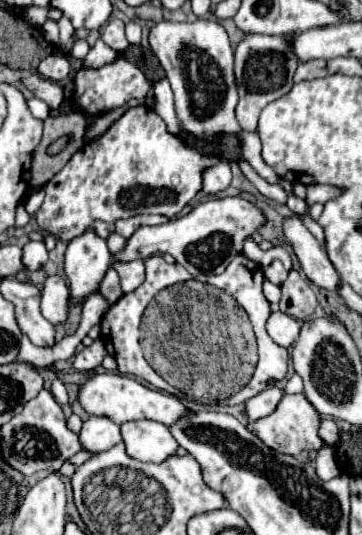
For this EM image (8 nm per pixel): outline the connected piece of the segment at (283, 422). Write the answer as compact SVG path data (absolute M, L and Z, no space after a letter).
M284 394L274 414L250 422L246 428L254 432L268 448L282 454L298 456L302 450L318 450L324 444L318 438L318 426L320 426L320 416L316 414L316 410L312 410L312 404L304 398L304 394Z

